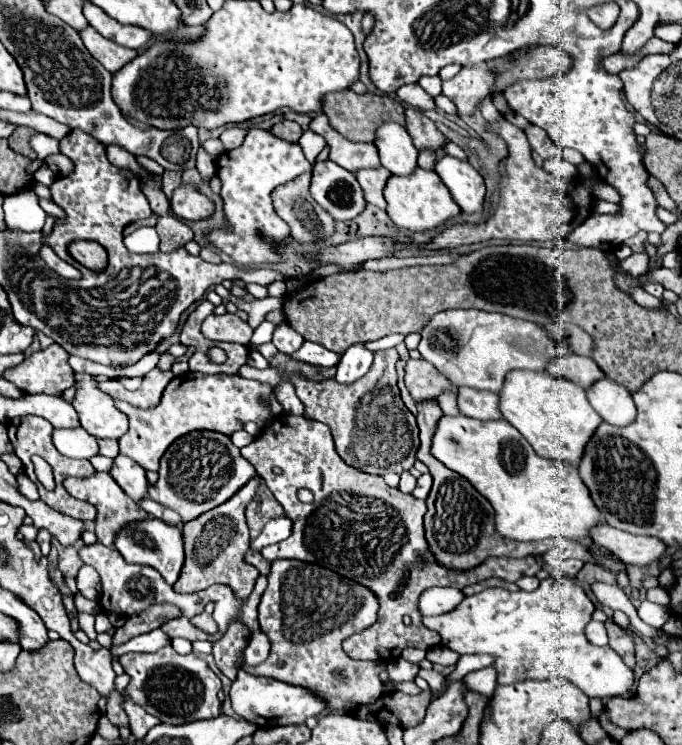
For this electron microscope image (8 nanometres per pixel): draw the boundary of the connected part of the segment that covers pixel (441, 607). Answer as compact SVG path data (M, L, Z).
M428 588L418 598L418 610L424 616L446 614L464 600L464 594L456 588Z

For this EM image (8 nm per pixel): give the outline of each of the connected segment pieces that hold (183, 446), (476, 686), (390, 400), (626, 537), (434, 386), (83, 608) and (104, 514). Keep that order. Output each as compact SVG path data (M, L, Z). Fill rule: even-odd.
M190 432L178 438L160 460L158 482L148 486L148 498L160 502L166 508L176 510L182 522L190 522L200 514L224 504L236 494L256 470L250 462L240 456L240 450L230 442L228 436L218 432Z
M488 666L488 668L482 668L482 670L476 670L476 672L470 672L466 676L466 684L470 690L476 690L480 694L486 694L487 697L491 697L494 694L494 688L496 688L496 670L494 666Z
M394 348L374 352L370 372L350 386L340 386L336 380L312 382L302 376L292 378L296 394L306 408L306 418L328 424L340 458L368 474L384 476L390 470L396 474L410 470L420 446L416 418L404 406L396 386L396 360L398 352Z
M598 524L590 528L590 538L598 546L618 556L622 562L636 566L646 566L658 560L666 550L666 546L654 536L636 536L624 530L616 530L608 524Z
M408 360L404 366L404 382L416 402L436 398L450 388L450 382L426 360Z
M77 592L74 596L74 604L79 613L89 613L89 614L98 614L100 612L100 605L98 602L88 600L84 598L80 592Z
M94 472L90 478L66 478L64 488L68 490L70 496L82 500L82 502L90 502L96 508L96 538L100 544L104 546L112 546L114 536L118 534L118 530L122 526L126 526L128 522L136 522L136 520L144 520L148 518L148 514L130 498L126 498L126 494L122 492L122 488L114 482L114 478L108 472Z

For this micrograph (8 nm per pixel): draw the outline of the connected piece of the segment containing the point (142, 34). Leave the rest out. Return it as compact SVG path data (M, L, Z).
M84 2L84 16L88 20L90 26L94 26L104 38L126 46L126 48L144 48L150 32L142 30L140 26L122 26L120 22L114 22L114 18L110 18L108 14L102 14L102 10L98 10L98 6L94 6L92 2Z

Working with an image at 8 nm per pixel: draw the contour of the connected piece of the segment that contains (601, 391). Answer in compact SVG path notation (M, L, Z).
M602 378L594 382L586 390L588 402L592 408L602 416L604 422L614 424L614 426L626 426L636 418L636 406L632 402L632 394L622 388L620 384Z

